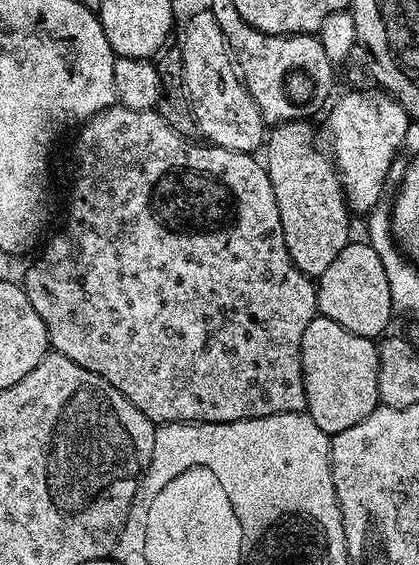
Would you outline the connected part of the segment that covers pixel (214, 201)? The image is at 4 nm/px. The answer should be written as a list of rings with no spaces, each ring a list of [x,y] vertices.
[[[114,104],[106,110],[100,110],[95,116],[88,118],[86,122],[82,122],[76,134],[77,139],[73,142],[74,170],[73,187],[69,190],[69,215],[66,216],[61,231],[45,247],[43,247],[44,245],[40,247],[40,250],[42,249],[41,255],[26,268],[25,279],[23,279],[27,300],[31,300],[31,308],[35,308],[35,312],[39,312],[39,320],[43,320],[43,324],[47,328],[50,347],[56,353],[67,356],[67,360],[75,360],[75,364],[79,364],[79,368],[87,368],[87,372],[95,372],[95,376],[107,380],[107,384],[111,384],[111,388],[118,390],[128,402],[135,404],[135,408],[139,408],[139,412],[143,412],[143,416],[147,416],[155,424],[168,424],[170,422],[192,422],[194,424],[198,422],[242,422],[248,418],[266,418],[276,414],[302,413],[305,410],[305,373],[301,367],[301,345],[303,344],[303,332],[307,332],[307,324],[311,324],[311,320],[318,317],[319,314],[317,309],[317,288],[314,279],[308,278],[306,274],[299,272],[299,268],[295,268],[295,264],[287,252],[287,244],[283,240],[283,224],[279,220],[279,204],[275,204],[275,192],[271,188],[269,171],[258,159],[257,162],[253,159],[254,155],[252,153],[244,154],[238,150],[228,150],[222,146],[212,144],[200,146],[200,141],[181,138],[168,126],[167,121],[157,114],[156,109],[136,110],[135,108]]]

